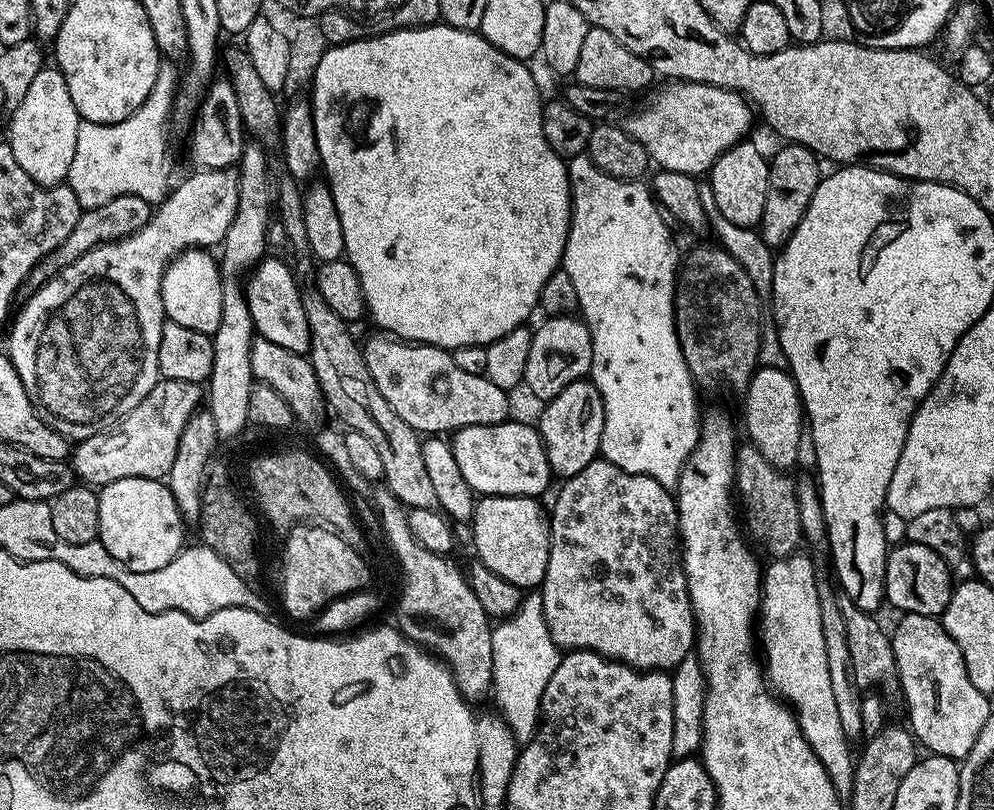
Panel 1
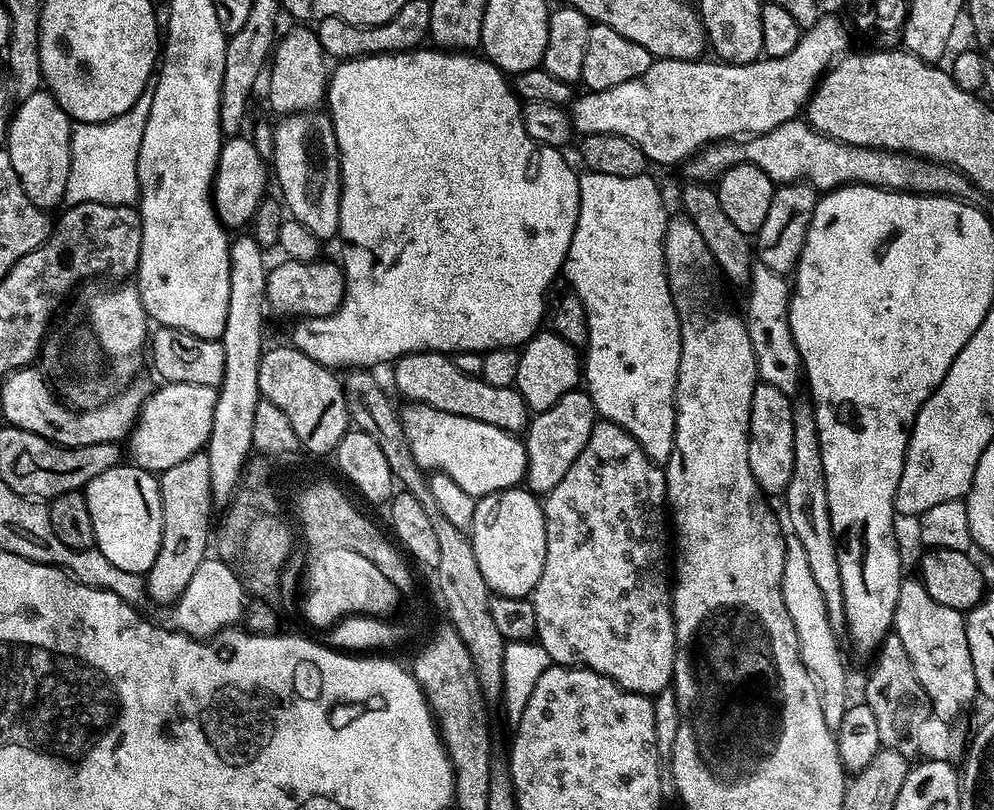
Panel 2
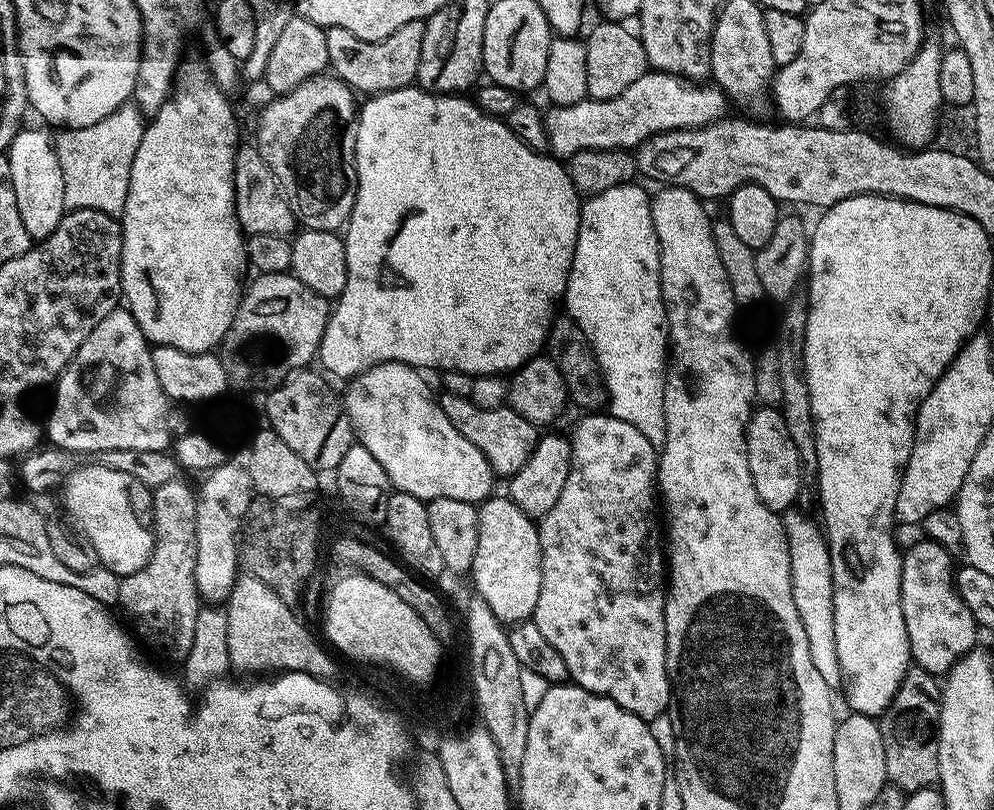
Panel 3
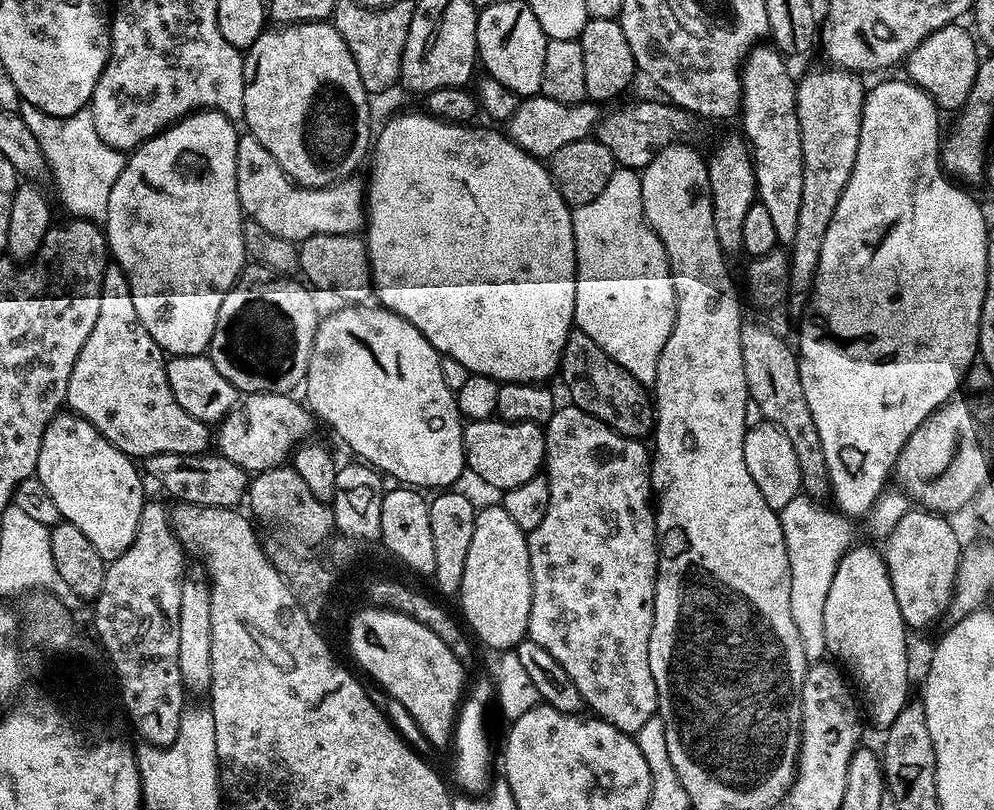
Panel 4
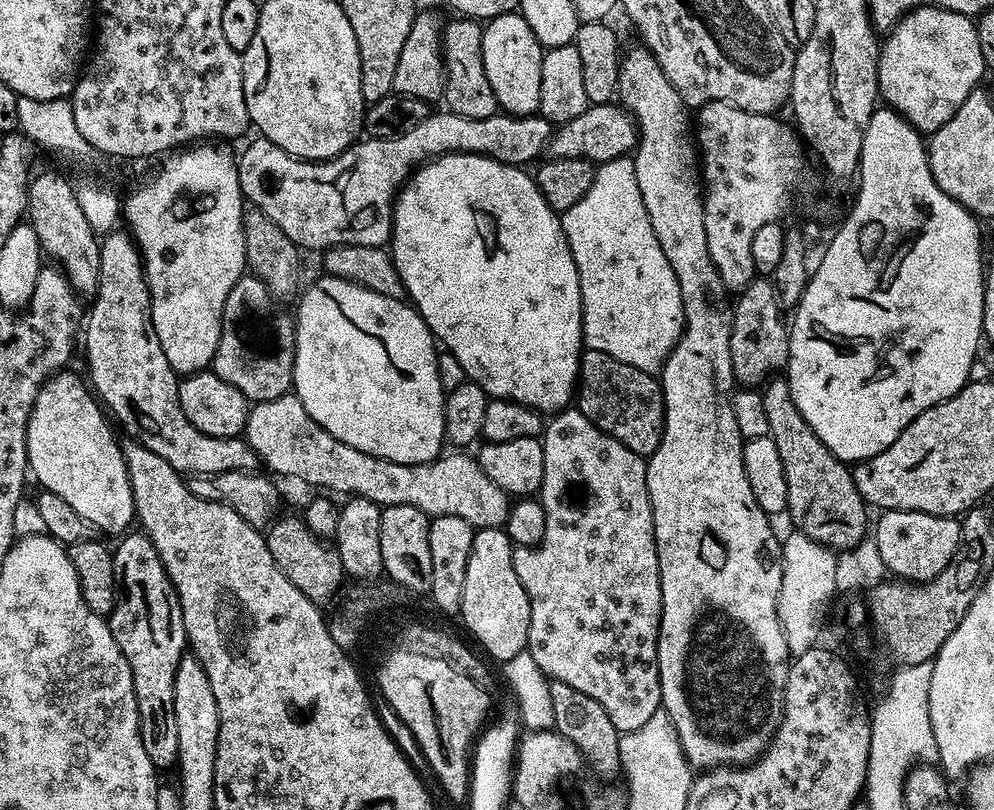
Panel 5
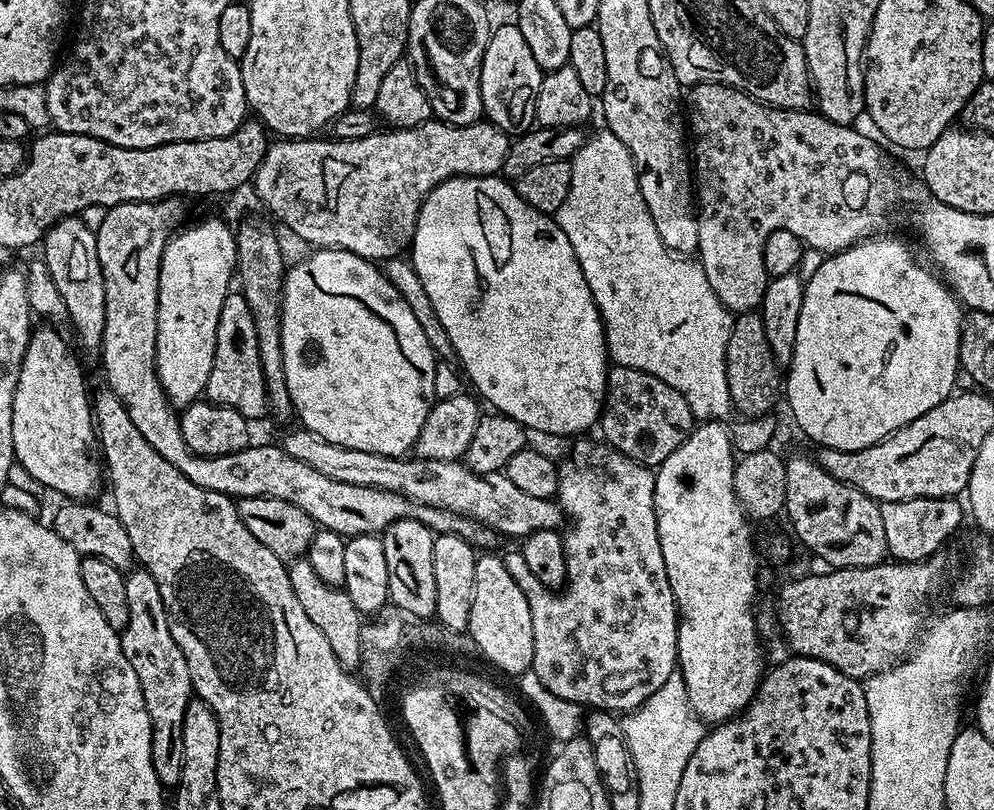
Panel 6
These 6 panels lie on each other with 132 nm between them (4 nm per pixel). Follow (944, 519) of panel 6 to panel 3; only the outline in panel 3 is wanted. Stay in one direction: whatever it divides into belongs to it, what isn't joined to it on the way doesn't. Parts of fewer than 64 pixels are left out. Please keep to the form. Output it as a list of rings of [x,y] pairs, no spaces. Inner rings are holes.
[[[935,538],[916,540],[902,552],[900,562],[900,597],[902,618],[906,622],[908,645],[912,660],[920,663],[928,672],[947,671],[948,665],[957,659],[978,625],[972,619],[970,610],[964,607],[954,583],[953,553],[940,545]]]

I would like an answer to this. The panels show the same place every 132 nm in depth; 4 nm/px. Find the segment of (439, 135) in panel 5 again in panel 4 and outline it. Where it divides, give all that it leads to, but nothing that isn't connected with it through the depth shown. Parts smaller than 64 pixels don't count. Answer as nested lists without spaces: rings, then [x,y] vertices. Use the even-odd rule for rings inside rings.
[[[537,94],[521,99],[510,123],[507,125],[507,135],[515,140],[516,145],[537,158],[550,158],[566,142],[587,140],[593,135],[594,129],[602,115],[601,109],[592,102],[578,104],[559,104],[550,96]],[[251,134],[241,135],[236,151],[236,185],[241,213],[266,226],[270,234],[299,242],[318,234],[359,233],[366,224],[366,188],[356,178],[338,180],[324,188],[302,188],[278,166],[278,162]]]

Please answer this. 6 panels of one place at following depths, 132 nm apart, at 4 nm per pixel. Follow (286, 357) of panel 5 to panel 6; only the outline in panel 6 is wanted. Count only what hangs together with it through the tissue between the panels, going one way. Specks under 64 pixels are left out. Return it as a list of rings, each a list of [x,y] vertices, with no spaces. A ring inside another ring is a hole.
[[[229,291],[226,302],[222,302],[222,314],[218,314],[214,366],[210,370],[206,396],[211,403],[225,404],[227,408],[238,410],[249,422],[256,422],[263,412],[269,411],[258,354],[258,334],[254,330],[254,318],[243,291]]]

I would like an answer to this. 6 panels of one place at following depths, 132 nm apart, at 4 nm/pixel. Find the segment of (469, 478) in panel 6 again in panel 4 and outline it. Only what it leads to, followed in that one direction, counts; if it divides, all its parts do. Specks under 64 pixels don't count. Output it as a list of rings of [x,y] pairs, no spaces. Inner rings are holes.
[[[254,392],[243,397],[242,402],[219,421],[214,432],[214,444],[219,455],[230,458],[234,466],[242,466],[249,474],[259,474],[271,468],[281,467],[295,453],[301,444],[309,439],[314,416],[303,403],[296,401],[295,395],[286,392]]]

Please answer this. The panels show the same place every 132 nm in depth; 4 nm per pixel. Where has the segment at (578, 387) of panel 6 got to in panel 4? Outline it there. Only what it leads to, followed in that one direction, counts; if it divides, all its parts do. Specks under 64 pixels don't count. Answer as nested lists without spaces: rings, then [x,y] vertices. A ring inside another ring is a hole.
[[[419,110],[419,111],[420,111],[420,112],[404,112],[404,113],[402,113],[402,114],[401,114],[401,116],[396,116],[396,117],[394,117],[394,118],[393,118],[393,120],[388,120],[388,121],[386,121],[386,122],[385,122],[385,124],[384,124],[384,129],[382,129],[382,130],[381,130],[381,132],[380,132],[380,129],[379,129],[379,131],[377,131],[377,132],[376,132],[376,133],[375,133],[375,136],[374,136],[374,147],[373,147],[373,148],[372,148],[372,149],[371,149],[371,152],[370,152],[370,164],[371,164],[371,160],[372,160],[372,177],[370,177],[370,178],[369,178],[369,180],[366,180],[366,233],[367,233],[367,232],[368,232],[368,236],[367,236],[367,235],[366,235],[366,243],[367,243],[367,245],[368,245],[368,261],[369,261],[369,262],[370,262],[370,266],[371,266],[371,267],[372,267],[372,286],[373,286],[373,289],[374,289],[374,296],[375,296],[375,299],[377,299],[377,298],[378,298],[378,299],[380,299],[380,300],[377,300],[377,301],[378,301],[378,304],[379,304],[379,307],[382,307],[382,308],[388,308],[388,309],[389,309],[389,310],[391,310],[391,312],[393,312],[393,313],[394,313],[394,314],[398,314],[398,315],[399,315],[399,316],[401,316],[401,317],[402,317],[402,318],[406,318],[406,319],[407,319],[407,320],[408,320],[408,321],[410,321],[410,323],[412,323],[412,324],[413,324],[413,326],[415,326],[415,327],[416,327],[416,329],[418,329],[418,330],[419,330],[419,332],[420,332],[420,333],[422,333],[422,335],[424,335],[424,337],[425,337],[425,338],[427,338],[427,340],[429,340],[429,342],[430,342],[430,343],[431,343],[431,344],[432,344],[432,345],[433,345],[433,346],[435,346],[435,348],[436,348],[436,351],[437,351],[437,352],[439,352],[439,353],[440,353],[440,355],[441,355],[441,356],[449,356],[449,357],[450,357],[450,358],[454,358],[454,360],[455,360],[455,361],[457,361],[457,362],[462,362],[462,365],[464,365],[464,366],[466,366],[466,370],[467,370],[467,371],[468,371],[468,372],[469,372],[469,373],[470,373],[470,374],[471,374],[471,375],[474,375],[474,376],[485,376],[485,377],[486,377],[486,378],[490,378],[490,379],[491,379],[491,380],[494,380],[494,381],[497,381],[497,382],[499,382],[499,383],[500,383],[500,384],[509,384],[509,383],[510,383],[510,382],[522,382],[522,383],[523,383],[523,384],[539,384],[539,383],[541,383],[541,382],[548,382],[548,381],[551,381],[551,379],[550,379],[550,378],[551,378],[551,376],[552,376],[552,379],[553,379],[553,377],[555,377],[555,376],[556,376],[556,375],[557,375],[557,372],[558,372],[558,369],[559,369],[559,366],[560,366],[560,359],[561,359],[561,358],[562,358],[562,350],[563,350],[563,349],[564,349],[564,347],[565,347],[565,346],[566,346],[566,338],[567,338],[567,337],[568,337],[568,334],[569,334],[569,332],[571,332],[571,331],[573,331],[573,328],[574,328],[574,298],[575,298],[575,297],[576,297],[576,243],[575,243],[575,242],[574,242],[574,230],[573,230],[573,229],[572,229],[572,214],[573,214],[573,209],[572,209],[572,208],[571,208],[571,207],[570,207],[570,206],[569,206],[569,204],[567,204],[567,203],[566,203],[566,202],[565,202],[565,200],[564,200],[564,199],[563,199],[563,198],[562,198],[562,194],[561,194],[561,193],[560,193],[560,192],[559,192],[559,190],[557,190],[557,188],[556,188],[556,183],[555,183],[555,182],[553,182],[553,180],[552,180],[552,174],[551,174],[551,171],[549,171],[549,169],[548,169],[548,168],[547,168],[547,167],[545,167],[545,165],[544,165],[544,168],[543,168],[543,166],[542,166],[542,165],[540,165],[540,164],[543,164],[543,163],[541,163],[541,161],[540,161],[540,160],[539,160],[539,159],[537,159],[537,157],[534,157],[534,156],[531,156],[531,154],[530,154],[530,153],[529,153],[529,152],[527,152],[527,151],[526,151],[526,150],[522,150],[522,149],[521,149],[521,148],[519,148],[519,147],[518,147],[518,146],[517,146],[517,145],[516,145],[516,142],[515,142],[515,140],[513,140],[513,139],[512,139],[512,137],[511,137],[511,136],[509,136],[509,135],[507,135],[507,134],[505,134],[505,133],[504,133],[504,132],[503,132],[503,131],[500,131],[500,132],[501,132],[501,133],[500,133],[500,132],[495,132],[495,130],[494,130],[494,129],[492,129],[492,128],[472,128],[472,127],[476,127],[476,126],[469,126],[469,125],[468,125],[468,124],[447,124],[447,122],[446,122],[446,121],[444,121],[444,120],[439,120],[439,119],[438,119],[438,118],[437,118],[437,116],[429,116],[429,115],[428,115],[428,113],[427,113],[427,111],[424,111],[424,110]]]

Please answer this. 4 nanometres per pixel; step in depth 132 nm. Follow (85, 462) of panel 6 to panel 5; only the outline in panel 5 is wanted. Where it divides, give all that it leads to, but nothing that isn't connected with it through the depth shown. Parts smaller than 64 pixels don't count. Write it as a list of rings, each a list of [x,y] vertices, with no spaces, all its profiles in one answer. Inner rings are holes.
[[[61,370],[41,384],[36,395],[28,419],[28,466],[41,484],[39,487],[68,503],[86,525],[124,534],[133,527],[136,507],[128,463],[111,427],[85,377],[75,376],[72,370]]]

